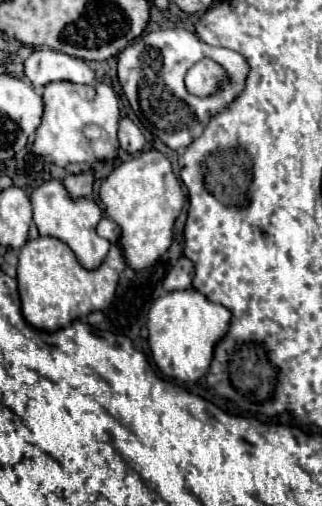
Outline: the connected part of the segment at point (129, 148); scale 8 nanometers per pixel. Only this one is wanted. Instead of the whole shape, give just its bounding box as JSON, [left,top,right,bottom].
[118,118,146,154]

